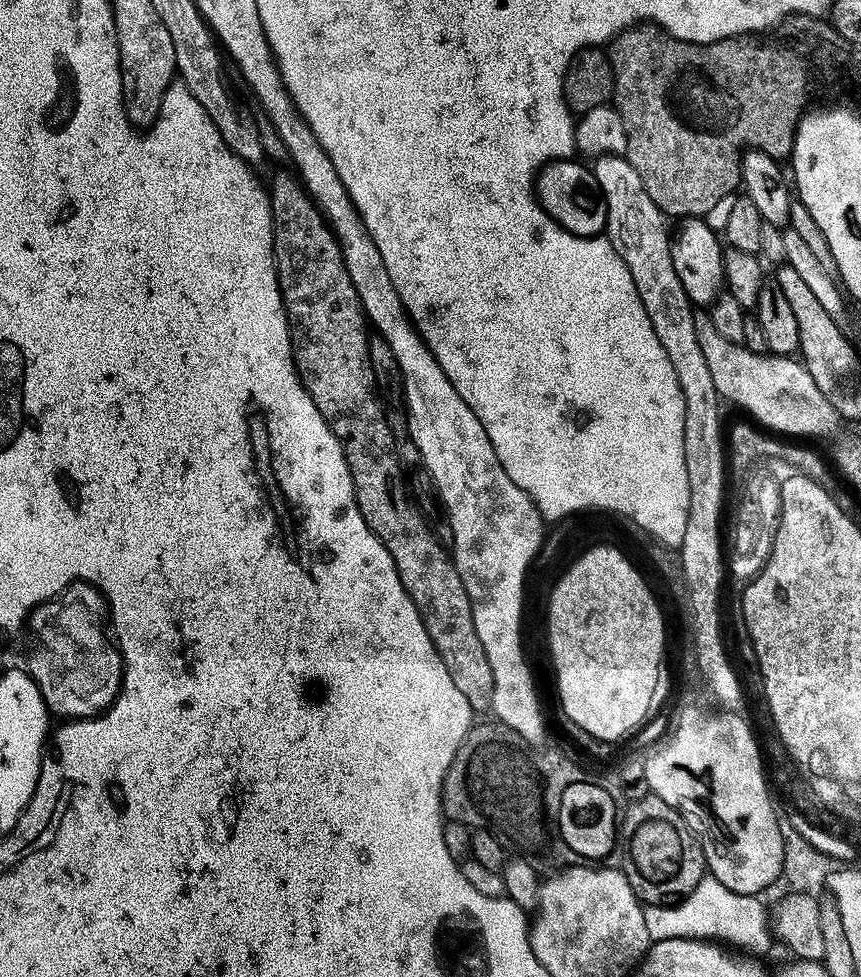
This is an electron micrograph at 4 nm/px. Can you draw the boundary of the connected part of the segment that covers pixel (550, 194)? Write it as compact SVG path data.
M575 159L553 160L540 169L536 183L536 195L551 219L556 220L567 232L576 236L598 236L607 226L606 198L598 184L593 169L587 163L575 164Z

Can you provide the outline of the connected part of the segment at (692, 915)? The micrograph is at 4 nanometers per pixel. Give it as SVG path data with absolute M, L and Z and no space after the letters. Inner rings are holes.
M711 874L705 877L695 886L694 892L690 893L680 904L676 906L649 906L644 908L643 917L646 920L646 930L651 941L673 940L682 938L687 940L715 940L718 942L731 942L734 946L748 948L753 955L763 956L774 944L770 933L770 918L767 907L763 906L762 900L757 896L734 894L726 889L722 882L718 882Z

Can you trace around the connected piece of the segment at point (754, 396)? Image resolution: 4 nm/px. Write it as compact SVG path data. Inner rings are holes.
M703 314L697 315L696 328L697 342L705 355L720 400L729 400L745 408L757 425L788 438L804 438L800 436L828 436L842 424L842 417L830 404L826 394L818 390L814 378L810 378L807 368L799 359L774 356L768 352L751 352L743 343L736 341L735 344L727 340L720 333L719 326Z

